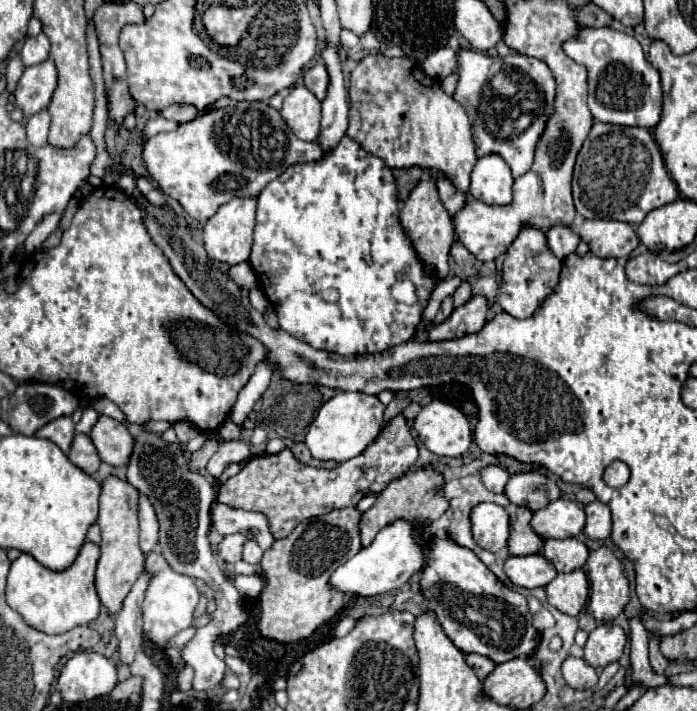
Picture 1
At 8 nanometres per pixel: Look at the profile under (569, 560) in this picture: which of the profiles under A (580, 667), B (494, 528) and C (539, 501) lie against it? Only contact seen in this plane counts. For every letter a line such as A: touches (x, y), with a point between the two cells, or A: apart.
A: apart
B: apart
C: apart

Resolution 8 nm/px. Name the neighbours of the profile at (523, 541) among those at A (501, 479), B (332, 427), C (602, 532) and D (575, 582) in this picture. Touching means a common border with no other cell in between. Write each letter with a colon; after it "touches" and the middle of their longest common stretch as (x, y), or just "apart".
A: apart
B: apart
C: apart
D: apart

